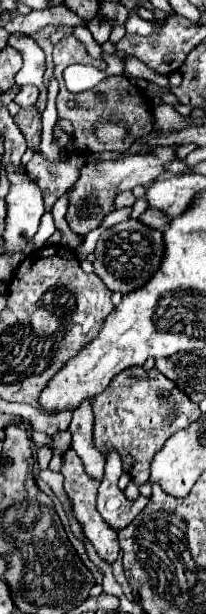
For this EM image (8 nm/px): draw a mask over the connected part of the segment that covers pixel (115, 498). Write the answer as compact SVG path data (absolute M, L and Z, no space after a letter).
M110 452L110 456L106 456L104 480L98 488L98 512L102 520L116 532L126 528L148 502L142 496L136 500L126 500L126 496L122 494L122 490L118 490L117 485L122 473L120 455L118 452Z

